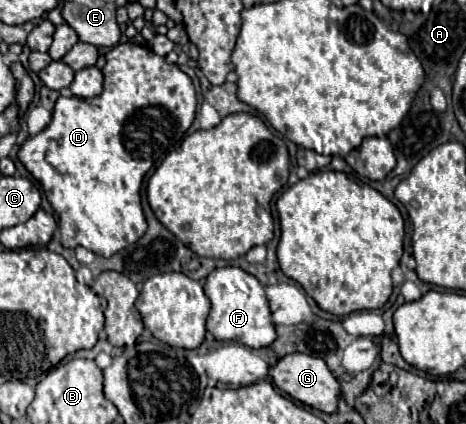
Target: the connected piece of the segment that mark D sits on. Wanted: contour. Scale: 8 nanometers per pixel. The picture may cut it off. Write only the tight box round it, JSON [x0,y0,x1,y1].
[18,42,196,258]

